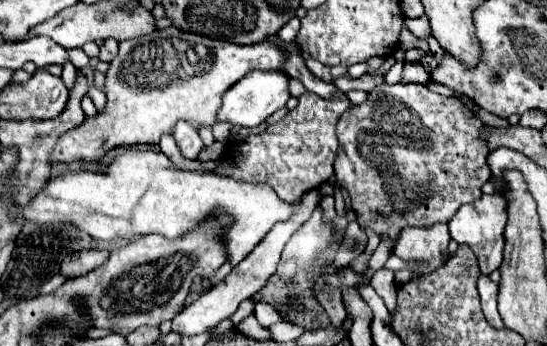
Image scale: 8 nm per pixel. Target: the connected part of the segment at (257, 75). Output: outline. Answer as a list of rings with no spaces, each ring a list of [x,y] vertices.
[[[251,71],[247,79],[239,79],[235,87],[231,87],[223,95],[223,107],[219,109],[217,121],[229,121],[233,125],[241,127],[255,127],[263,123],[269,115],[273,115],[277,109],[285,107],[289,93],[289,75],[283,71]]]

